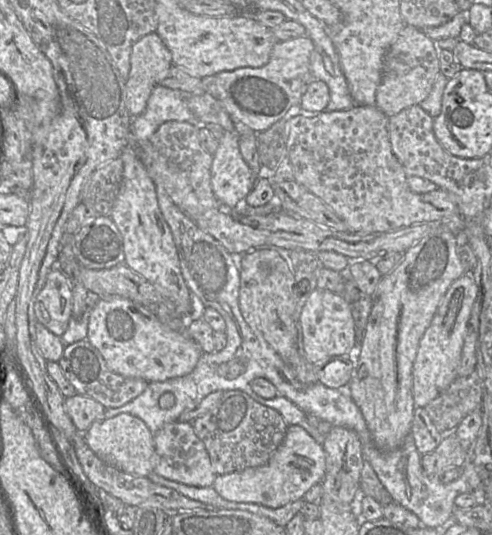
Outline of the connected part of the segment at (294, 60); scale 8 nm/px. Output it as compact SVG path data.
M306 35L278 41L265 65L257 68L242 67L203 77L202 88L222 104L234 122L240 122L255 133L260 133L284 118L291 107L300 104L312 80L310 60L313 49L314 44Z

